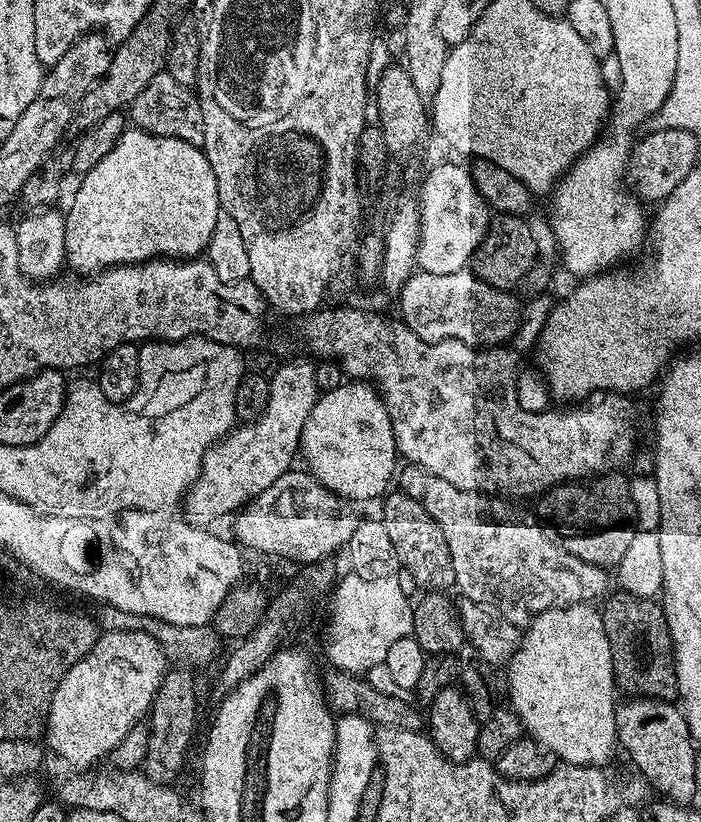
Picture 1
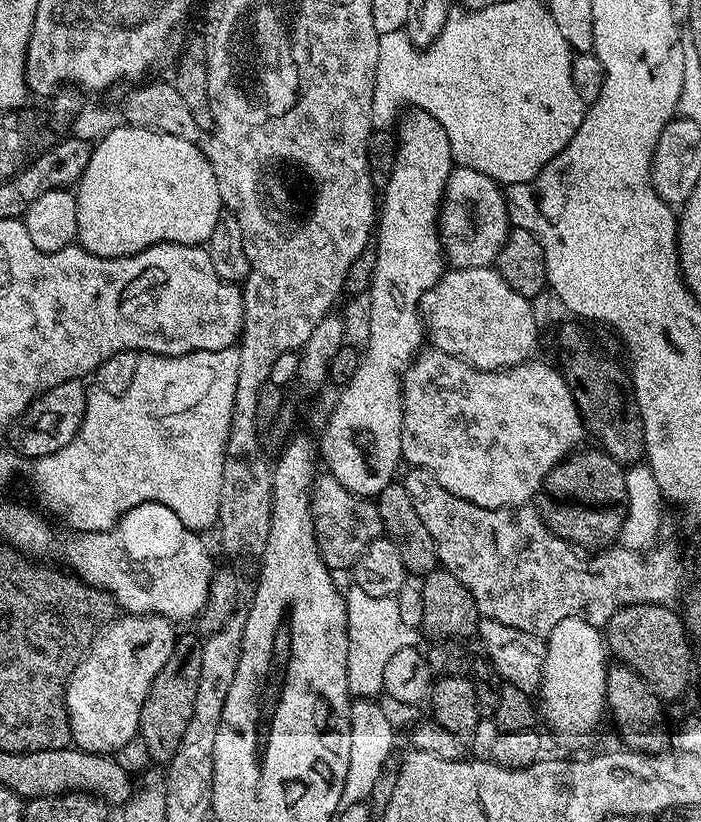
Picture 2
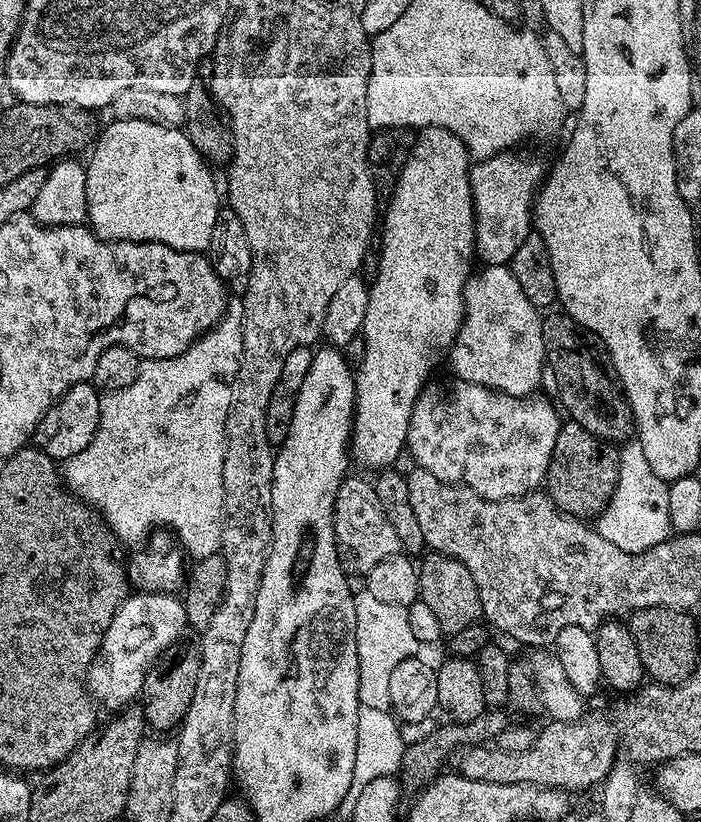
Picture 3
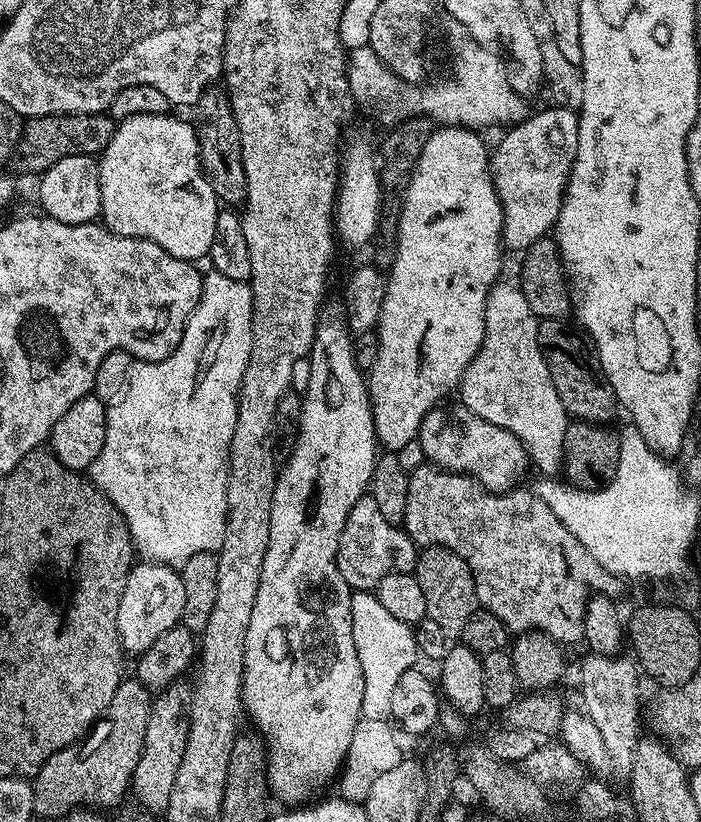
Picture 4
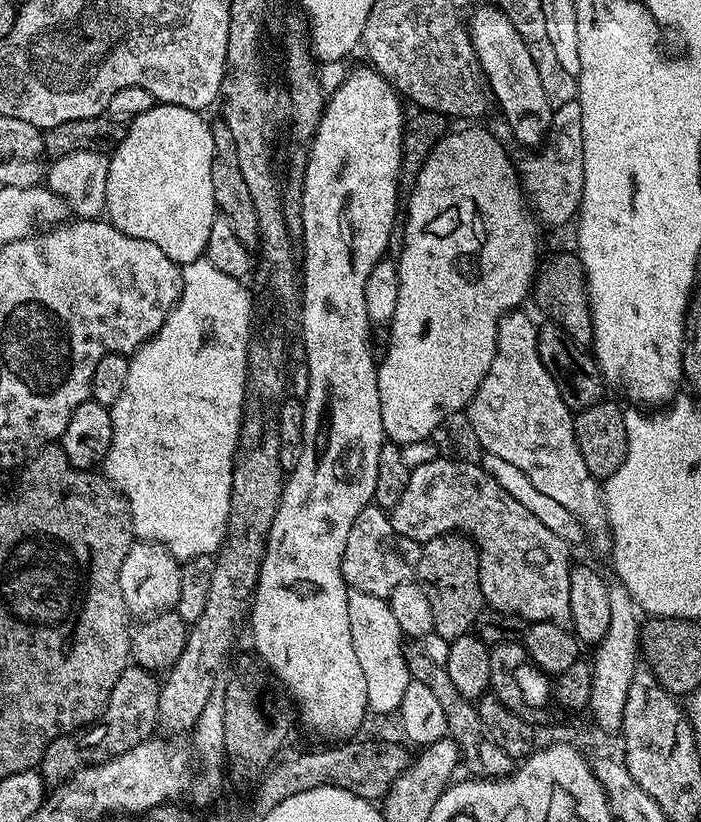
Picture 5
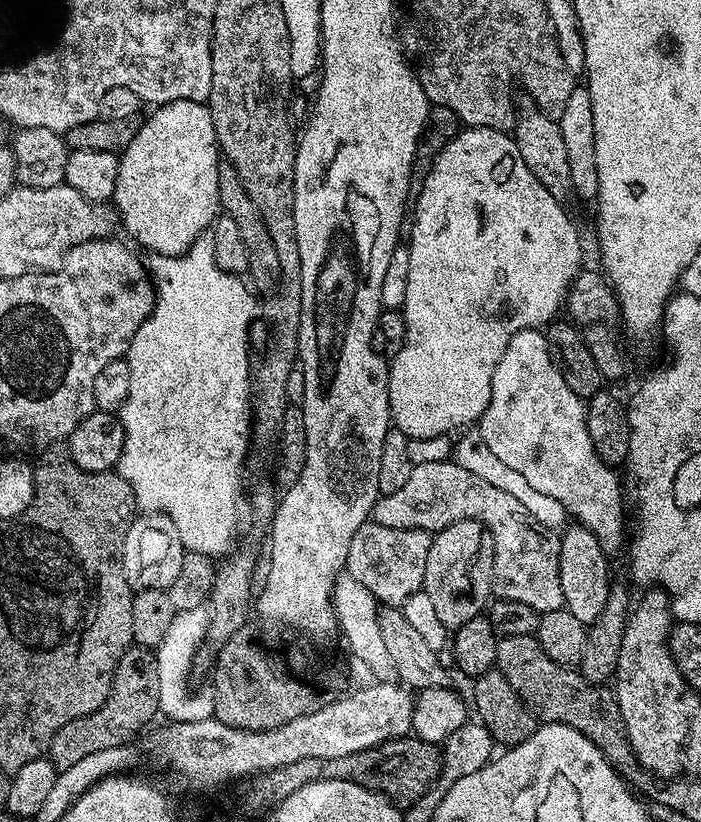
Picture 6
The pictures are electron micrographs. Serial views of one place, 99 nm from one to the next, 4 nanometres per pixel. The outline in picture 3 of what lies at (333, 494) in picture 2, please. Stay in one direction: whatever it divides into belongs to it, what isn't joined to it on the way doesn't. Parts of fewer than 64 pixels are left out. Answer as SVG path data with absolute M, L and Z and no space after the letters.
M345 476L338 490L338 498L334 506L334 534L340 565L349 574L366 574L378 566L386 558L397 555L401 551L398 533L390 526L390 518L386 518L386 510L382 510L382 502L378 502L375 483L371 479L363 480L360 476Z

